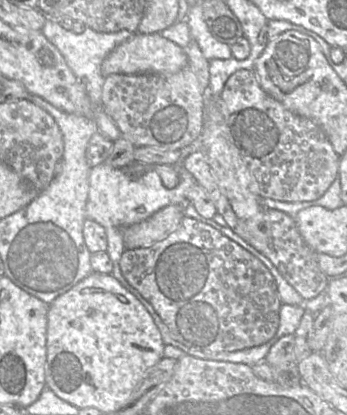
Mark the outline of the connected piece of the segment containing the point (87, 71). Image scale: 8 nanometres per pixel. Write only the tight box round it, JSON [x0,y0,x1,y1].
[42,17,135,105]

